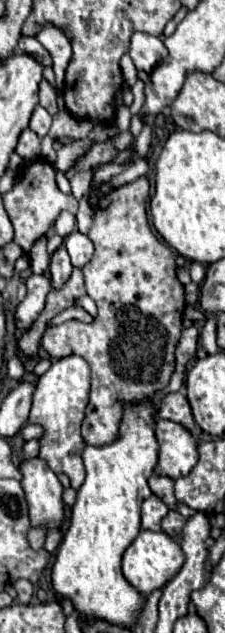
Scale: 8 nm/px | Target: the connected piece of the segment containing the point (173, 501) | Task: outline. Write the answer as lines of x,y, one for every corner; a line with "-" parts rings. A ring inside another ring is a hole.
152,475
148,479
150,489
156,497
160,497
170,509
178,507
178,499
174,497
174,481
170,477
160,477
160,475

